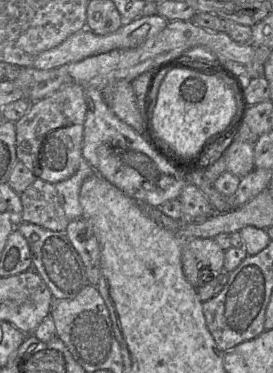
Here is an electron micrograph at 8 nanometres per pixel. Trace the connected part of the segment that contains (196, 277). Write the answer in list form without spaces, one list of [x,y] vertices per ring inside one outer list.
[[[213,238],[187,239],[181,249],[182,270],[196,289],[201,281],[224,270],[225,251]]]

